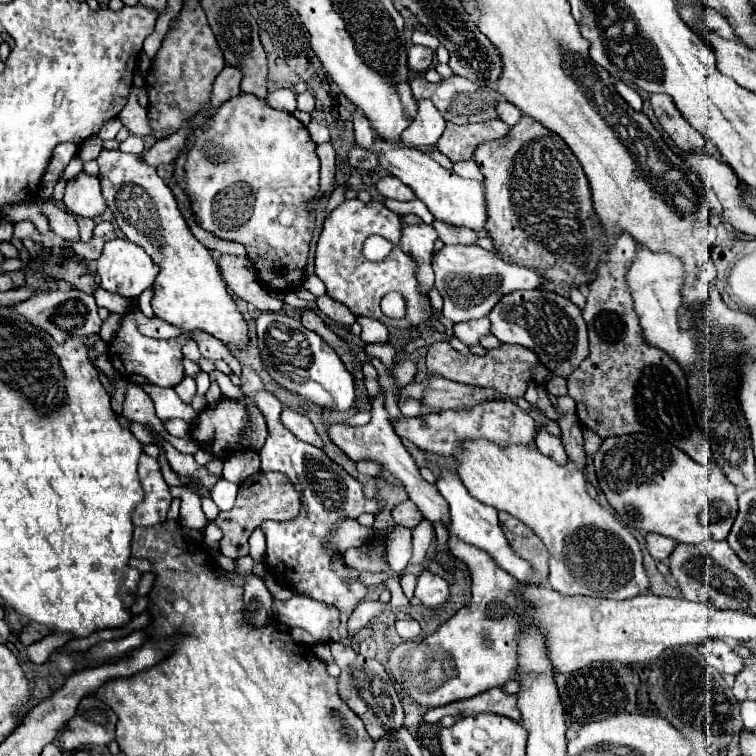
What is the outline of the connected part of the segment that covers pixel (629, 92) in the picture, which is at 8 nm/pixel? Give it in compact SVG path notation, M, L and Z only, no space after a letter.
M616 81L616 91L628 101L628 105L630 105L632 109L636 109L636 111L642 109L642 99L640 99L640 95L636 93L636 89L628 87L624 81Z

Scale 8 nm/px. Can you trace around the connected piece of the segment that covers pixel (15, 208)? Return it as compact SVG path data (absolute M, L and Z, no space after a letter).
M40 201L38 205L16 203L16 205L12 205L12 207L4 207L2 211L4 211L4 217L6 217L10 223L18 223L18 221L30 219L30 221L34 221L34 225L36 225L36 229L38 229L40 233L50 233L46 219L42 219L42 215L40 215L42 203L44 203L44 201Z

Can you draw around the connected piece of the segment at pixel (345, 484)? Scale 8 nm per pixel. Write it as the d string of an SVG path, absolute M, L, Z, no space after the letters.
M242 367L240 387L244 389L246 397L256 399L258 409L266 417L270 429L270 435L260 449L260 471L278 471L286 475L286 479L302 495L302 509L296 519L282 522L268 520L260 526L266 533L268 543L264 563L294 593L334 605L340 611L342 623L346 623L356 605L366 597L368 589L364 583L360 583L360 573L344 563L344 553L330 547L330 535L342 519L356 519L364 513L362 485L338 463L334 463L322 449L296 439L288 429L284 429L280 423L282 403L276 399L276 395L264 389L264 383L252 369Z

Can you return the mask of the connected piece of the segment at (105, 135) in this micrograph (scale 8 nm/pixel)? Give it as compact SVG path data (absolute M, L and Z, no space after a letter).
M116 117L107 121L100 129L98 136L103 140L112 140L116 137L119 130L123 127L121 121Z

